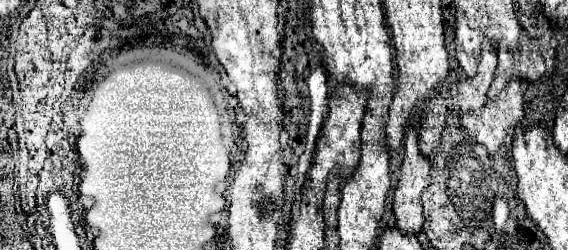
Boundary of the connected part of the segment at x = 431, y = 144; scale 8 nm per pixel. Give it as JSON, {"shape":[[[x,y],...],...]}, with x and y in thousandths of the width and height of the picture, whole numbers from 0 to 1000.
{"shape":[[[739,508],[739,540],[736,540],[736,580],[739,604],[757,636],[768,604],[775,572],[775,524],[750,524],[750,508]]]}

